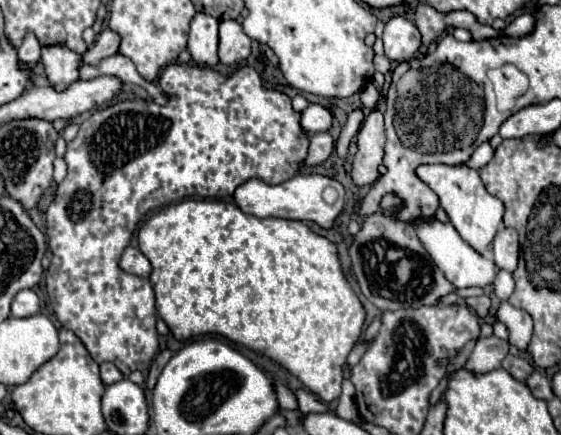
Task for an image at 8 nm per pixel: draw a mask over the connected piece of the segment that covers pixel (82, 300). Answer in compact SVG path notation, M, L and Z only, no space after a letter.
M172 63L168 65L160 77L158 77L160 89L170 95L166 105L156 105L154 101L144 101L144 99L134 99L134 101L122 101L122 103L114 103L106 109L98 109L94 111L82 125L80 131L76 135L76 139L72 143L68 143L68 151L66 151L66 165L68 165L68 175L66 179L58 185L56 189L56 197L50 203L48 211L46 211L46 235L48 235L48 245L52 249L52 263L46 271L46 289L48 289L48 299L52 305L52 311L56 315L56 319L62 323L64 329L70 329L72 333L76 333L80 337L80 341L86 345L86 349L90 351L92 359L96 363L104 363L110 361L114 363L124 375L130 375L132 371L142 371L146 373L152 359L158 353L158 333L156 333L156 307L154 307L154 291L152 285L148 285L148 279L142 277L134 277L126 271L120 269L118 261L122 251L128 247L134 229L138 229L138 223L144 219L144 215L152 209L158 209L162 205L168 203L178 203L186 197L200 197L200 199L228 199L232 197L234 189L238 185L242 185L248 179L262 179L270 185L278 185L290 177L294 177L300 171L300 163L306 159L308 155L308 137L302 133L300 127L300 113L296 113L290 105L290 97L276 91L276 89L266 89L262 85L260 75L256 73L256 69L252 67L242 67L238 69L234 75L224 77L218 71L210 69L210 67L200 67L200 65L178 65Z

